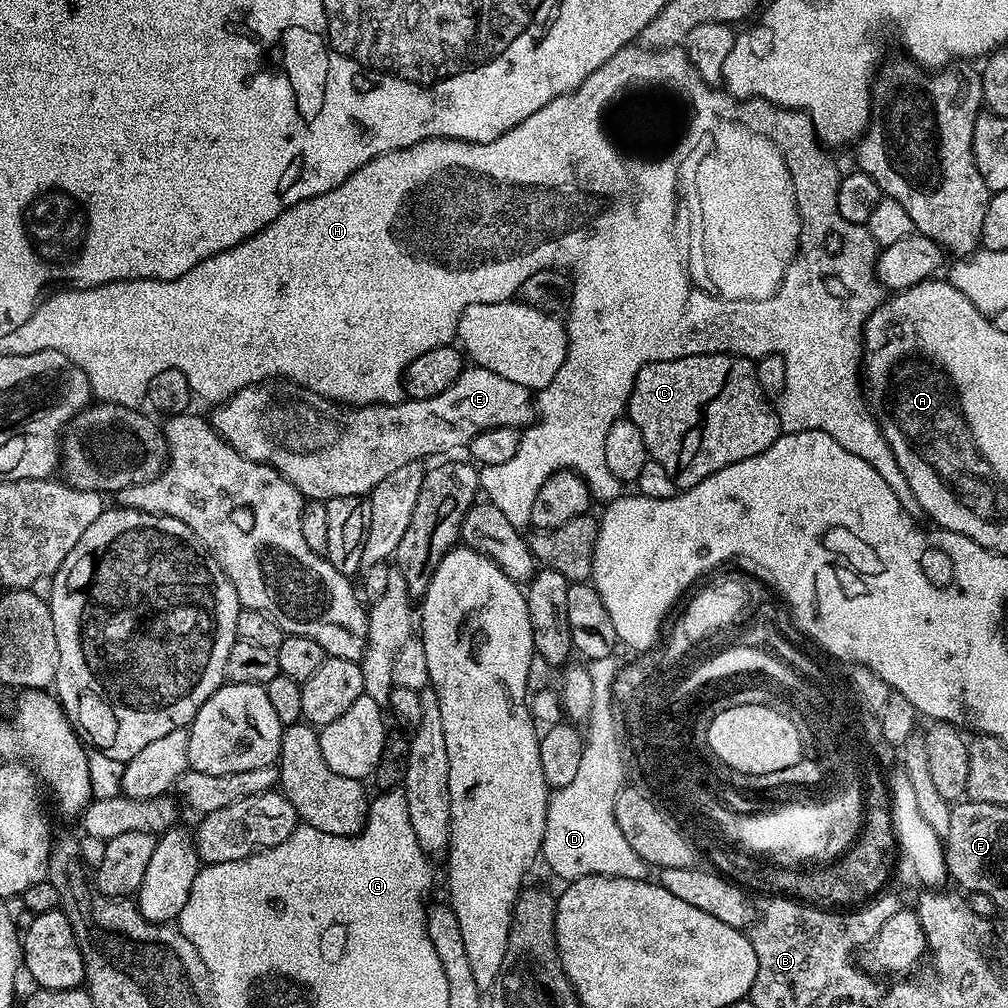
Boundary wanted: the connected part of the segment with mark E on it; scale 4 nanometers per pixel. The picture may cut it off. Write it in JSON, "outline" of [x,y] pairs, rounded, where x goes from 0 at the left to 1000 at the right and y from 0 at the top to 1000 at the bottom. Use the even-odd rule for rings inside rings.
{"outline":[[[471,363],[461,364],[456,370],[456,374],[446,382],[442,387],[438,387],[438,391],[435,391],[431,395],[419,395],[418,397],[398,396],[396,401],[362,401],[360,403],[338,403],[332,401],[329,397],[324,397],[321,393],[312,391],[308,386],[302,385],[299,381],[292,381],[289,377],[280,377],[271,375],[269,377],[261,377],[258,381],[249,381],[240,387],[236,387],[236,391],[232,391],[227,395],[209,406],[208,420],[213,425],[214,430],[221,435],[228,443],[236,445],[244,454],[248,454],[257,460],[269,460],[271,464],[275,464],[287,478],[292,481],[306,496],[327,497],[333,492],[355,492],[364,493],[371,486],[371,482],[375,482],[375,478],[379,478],[379,474],[383,474],[383,470],[391,470],[391,466],[395,466],[395,462],[403,462],[408,456],[420,457],[421,452],[433,452],[436,448],[444,448],[447,444],[459,445],[472,432],[483,425],[493,425],[494,423],[502,423],[503,425],[519,426],[525,420],[524,405],[526,409],[526,397],[524,401],[525,386],[514,383],[514,379],[506,379],[506,375],[498,375],[498,371],[490,371],[490,367],[482,367]]]}

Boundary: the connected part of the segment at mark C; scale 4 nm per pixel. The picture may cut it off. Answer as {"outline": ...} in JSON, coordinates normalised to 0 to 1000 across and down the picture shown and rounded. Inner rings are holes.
{"outline":[[[718,347],[637,363],[629,375],[621,413],[637,427],[644,453],[661,465],[675,486],[692,482],[728,458],[756,450],[776,432],[771,406],[750,378],[749,360]]]}

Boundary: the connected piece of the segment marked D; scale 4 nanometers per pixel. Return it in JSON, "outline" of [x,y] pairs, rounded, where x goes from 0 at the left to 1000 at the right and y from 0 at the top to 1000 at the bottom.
{"outline":[[[605,651],[582,656],[581,662],[588,682],[588,695],[581,715],[581,729],[577,756],[573,768],[562,780],[547,787],[542,804],[542,823],[538,853],[548,860],[552,869],[566,875],[578,869],[612,869],[626,873],[638,873],[644,868],[644,858],[621,835],[617,822],[609,812],[609,796],[619,781],[615,778],[615,751],[612,747],[610,716],[613,713],[609,701],[607,682],[609,665],[615,665],[616,656],[605,657]]]}

